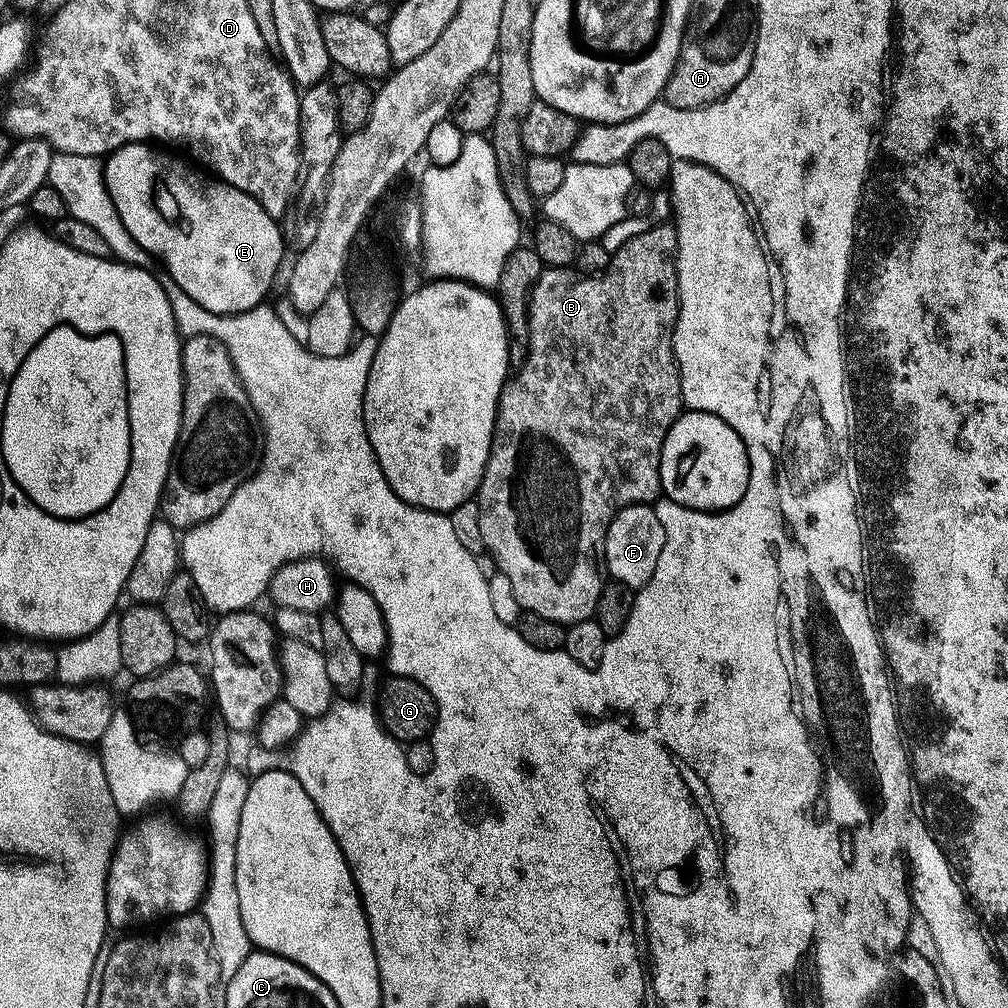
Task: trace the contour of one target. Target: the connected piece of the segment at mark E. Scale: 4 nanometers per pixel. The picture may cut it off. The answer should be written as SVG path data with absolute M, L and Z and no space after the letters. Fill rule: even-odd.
M127 144L125 148L120 148L107 157L106 163L103 165L104 185L108 187L110 198L120 215L120 221L126 226L126 230L130 230L130 238L134 238L134 242L138 242L138 246L142 246L142 250L147 252L153 261L160 260L161 266L168 271L169 277L167 279L171 283L177 284L186 294L190 294L190 298L194 298L194 302L198 302L198 306L202 306L202 310L210 310L210 314L218 314L219 316L237 316L253 312L255 308L261 307L267 301L264 299L271 294L272 287L276 284L276 275L279 274L280 267L284 264L286 245L283 227L273 216L266 214L266 210L262 210L262 206L250 194L232 188L229 184L216 178L203 180L195 172L195 170L197 171L195 167L192 167L193 169L187 168L182 161L175 160L174 157L167 156L164 152L167 151L157 150L148 144Z

